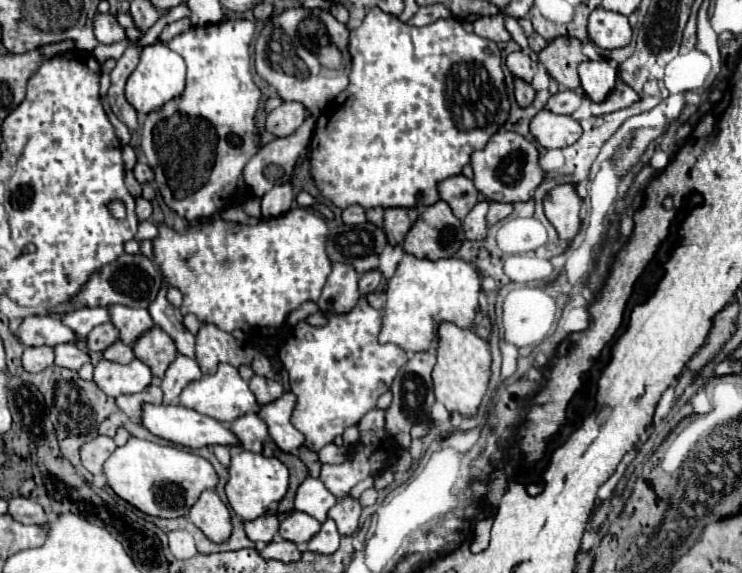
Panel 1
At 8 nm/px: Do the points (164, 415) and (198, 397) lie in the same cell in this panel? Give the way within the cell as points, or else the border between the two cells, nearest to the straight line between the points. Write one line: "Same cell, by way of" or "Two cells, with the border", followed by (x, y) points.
Two cells, with the border (178, 402), (184, 408), (196, 410), (196, 412), (210, 416), (210, 418), (215, 418), (218, 422), (228, 426)

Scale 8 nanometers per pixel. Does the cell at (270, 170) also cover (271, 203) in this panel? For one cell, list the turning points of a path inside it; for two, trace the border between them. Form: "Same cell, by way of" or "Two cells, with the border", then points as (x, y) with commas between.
Two cells, with the border (260, 198), (261, 195), (267, 194), (274, 186), (287, 182), (291, 177)

